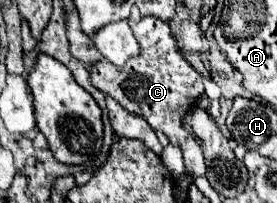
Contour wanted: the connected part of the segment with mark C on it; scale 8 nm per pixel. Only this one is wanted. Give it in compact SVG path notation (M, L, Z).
M142 17L138 23L130 19L128 23L134 31L136 41L140 43L140 55L128 59L124 67L116 67L108 59L98 61L98 65L90 67L90 81L98 91L112 95L128 111L142 115L150 123L150 127L154 131L162 131L170 139L170 143L180 143L188 175L192 177L204 175L206 165L202 149L182 127L182 115L204 93L202 75L194 67L190 67L188 61L178 51L176 39L172 37L170 25L166 21L160 21L156 17Z

